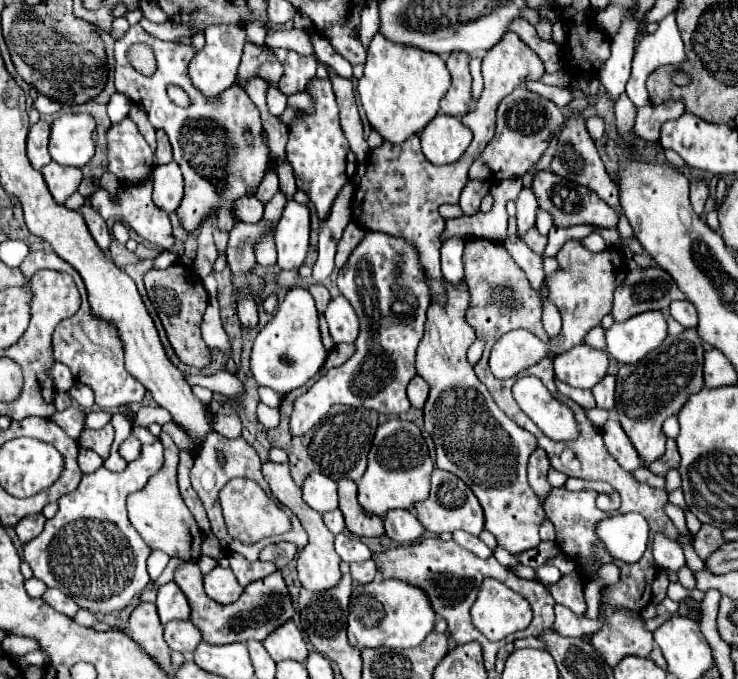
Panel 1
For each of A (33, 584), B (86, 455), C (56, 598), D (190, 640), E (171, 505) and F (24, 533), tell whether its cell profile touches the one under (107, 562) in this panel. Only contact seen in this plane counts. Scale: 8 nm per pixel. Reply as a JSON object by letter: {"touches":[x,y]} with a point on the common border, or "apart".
{"A":{"touches":[41,580]},"B":{"touches":[93,471]},"C":{"touches":[66,595]},"D":"apart","E":{"touches":[142,488]},"F":{"touches":[38,534]}}

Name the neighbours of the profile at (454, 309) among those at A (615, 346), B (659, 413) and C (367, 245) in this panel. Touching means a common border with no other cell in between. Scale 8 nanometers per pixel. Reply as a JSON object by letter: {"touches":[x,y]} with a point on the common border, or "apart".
{"A":"apart","B":"apart","C":{"touches":[422,337]}}

